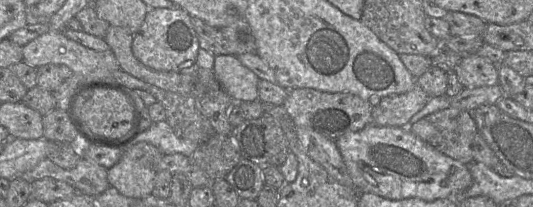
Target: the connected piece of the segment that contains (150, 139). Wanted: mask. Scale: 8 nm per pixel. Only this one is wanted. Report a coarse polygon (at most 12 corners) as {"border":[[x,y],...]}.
{"border":[[165,120],[138,131],[140,141],[163,154],[190,157],[199,145],[177,137]]}

